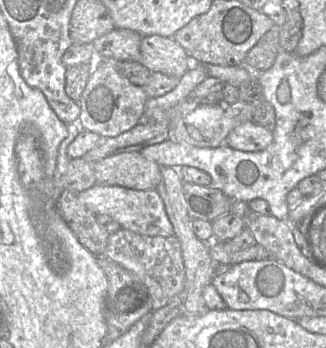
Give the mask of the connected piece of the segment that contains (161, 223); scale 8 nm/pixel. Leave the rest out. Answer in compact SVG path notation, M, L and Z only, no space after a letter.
M96 184L77 194L79 201L95 215L105 214L117 221L121 228L145 236L172 236L173 226L156 189L134 190L121 186Z

